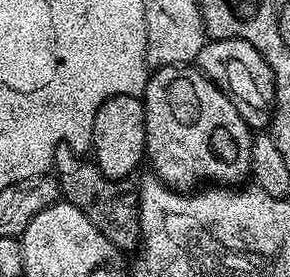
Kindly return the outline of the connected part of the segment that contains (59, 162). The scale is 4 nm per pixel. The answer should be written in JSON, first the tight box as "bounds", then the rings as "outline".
{"bounds":[53,153,139,248],"outline":[[[75,153],[67,154],[71,155],[60,154],[53,164],[62,198],[81,209],[81,213],[85,213],[92,225],[114,246],[116,243],[119,247],[134,248],[139,239],[138,198],[132,192],[130,195],[129,192],[123,191],[122,182],[105,177],[105,173],[101,173],[101,169],[90,158],[80,157]]]}

